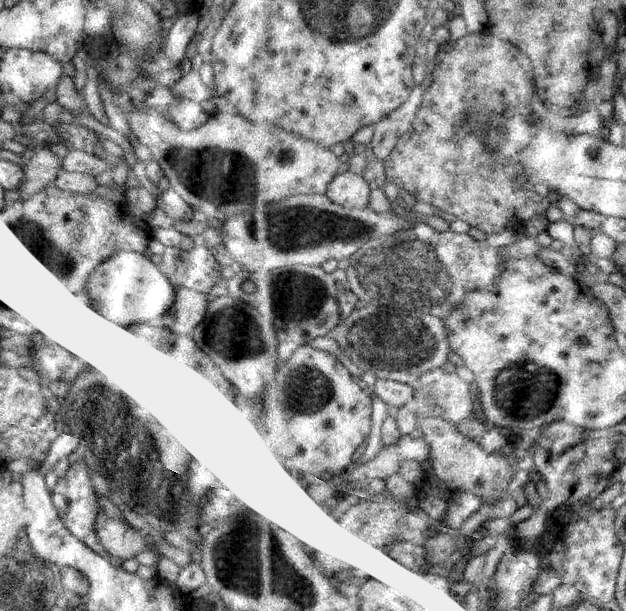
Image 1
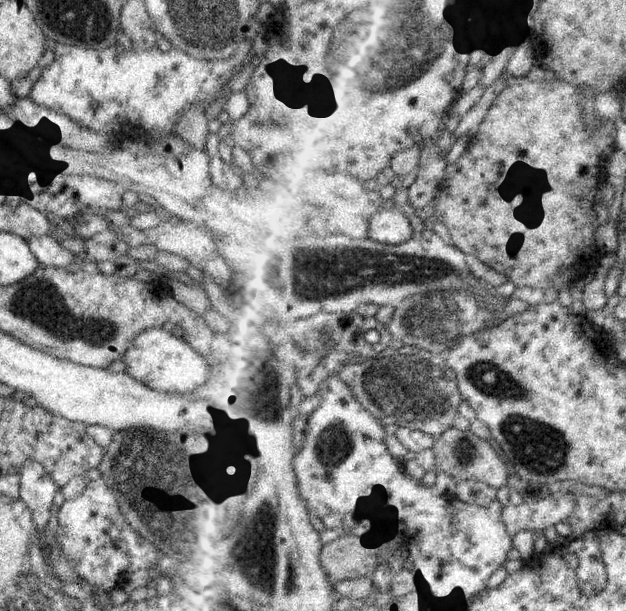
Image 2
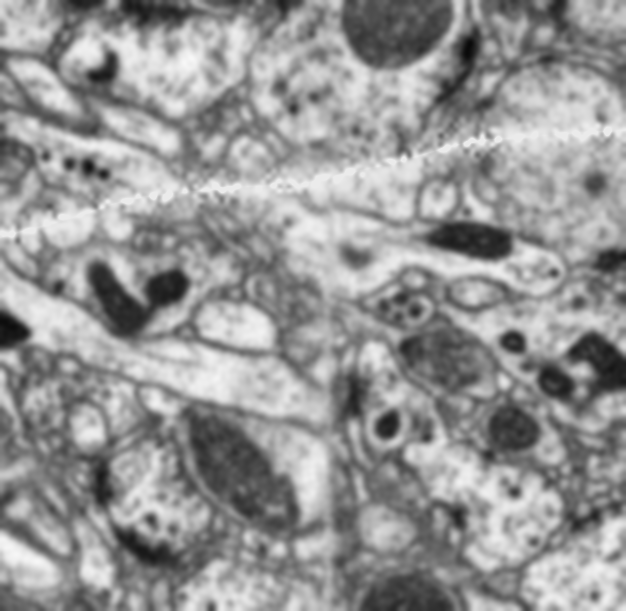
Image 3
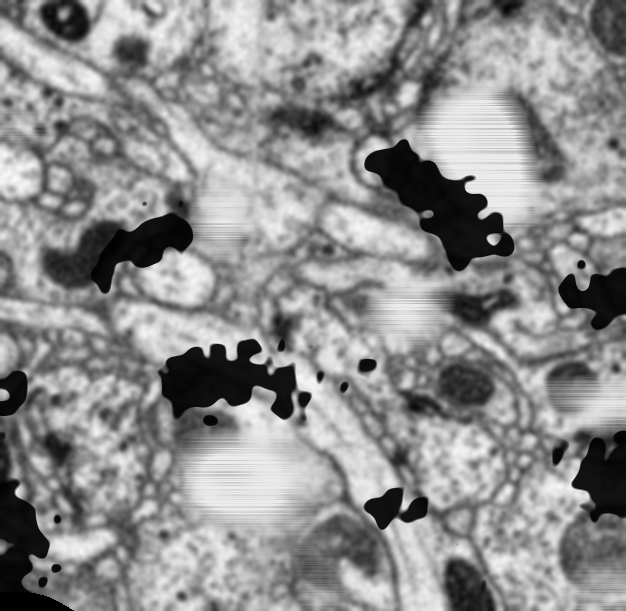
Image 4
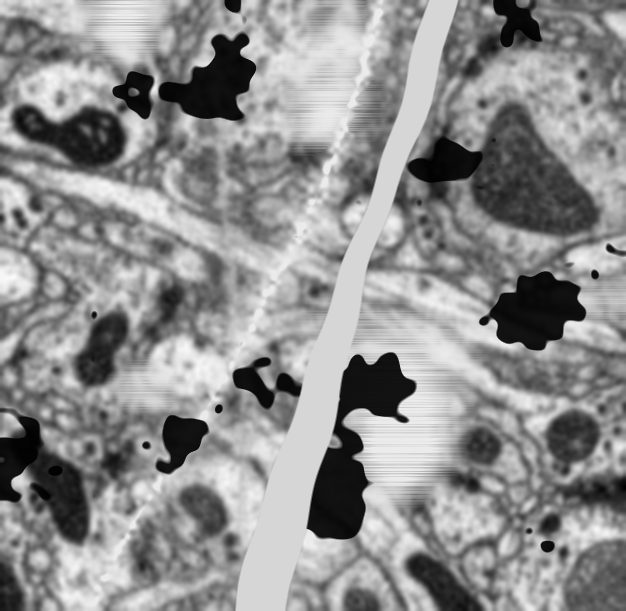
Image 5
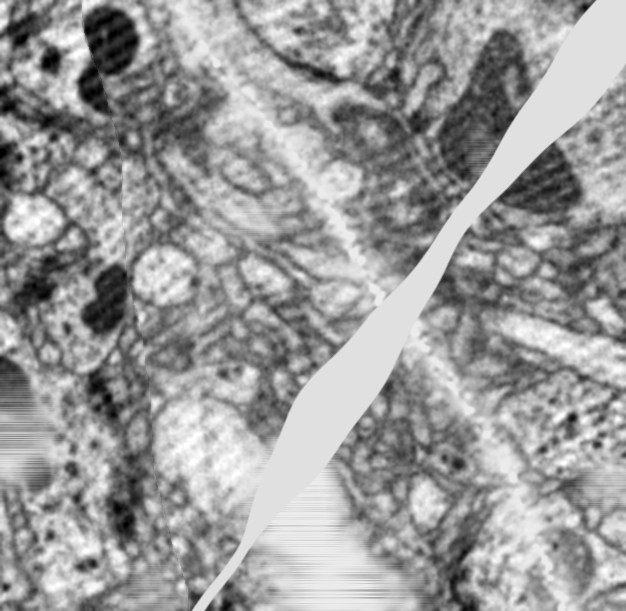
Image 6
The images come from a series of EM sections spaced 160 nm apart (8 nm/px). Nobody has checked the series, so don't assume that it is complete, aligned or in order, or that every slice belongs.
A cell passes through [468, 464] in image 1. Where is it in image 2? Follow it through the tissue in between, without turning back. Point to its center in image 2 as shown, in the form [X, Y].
[549, 512]

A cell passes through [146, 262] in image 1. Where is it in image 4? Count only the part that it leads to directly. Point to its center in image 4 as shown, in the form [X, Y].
[178, 277]

